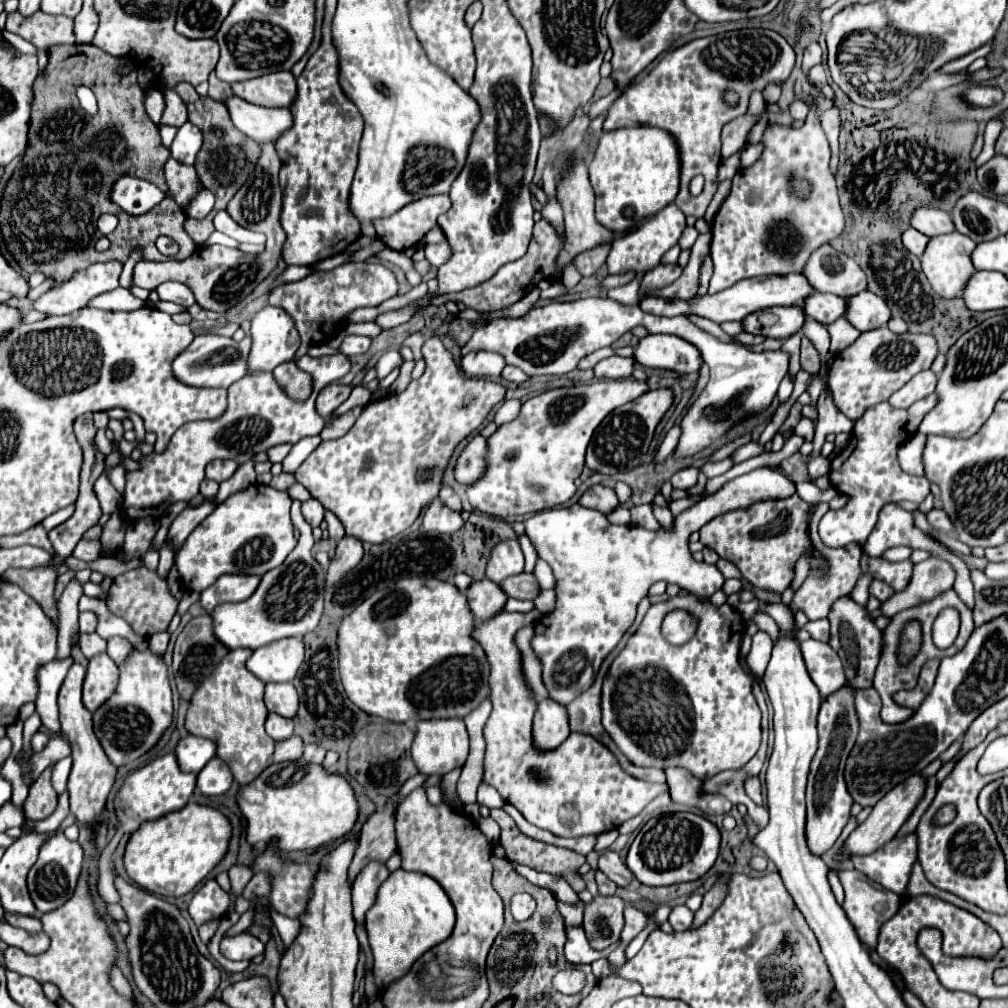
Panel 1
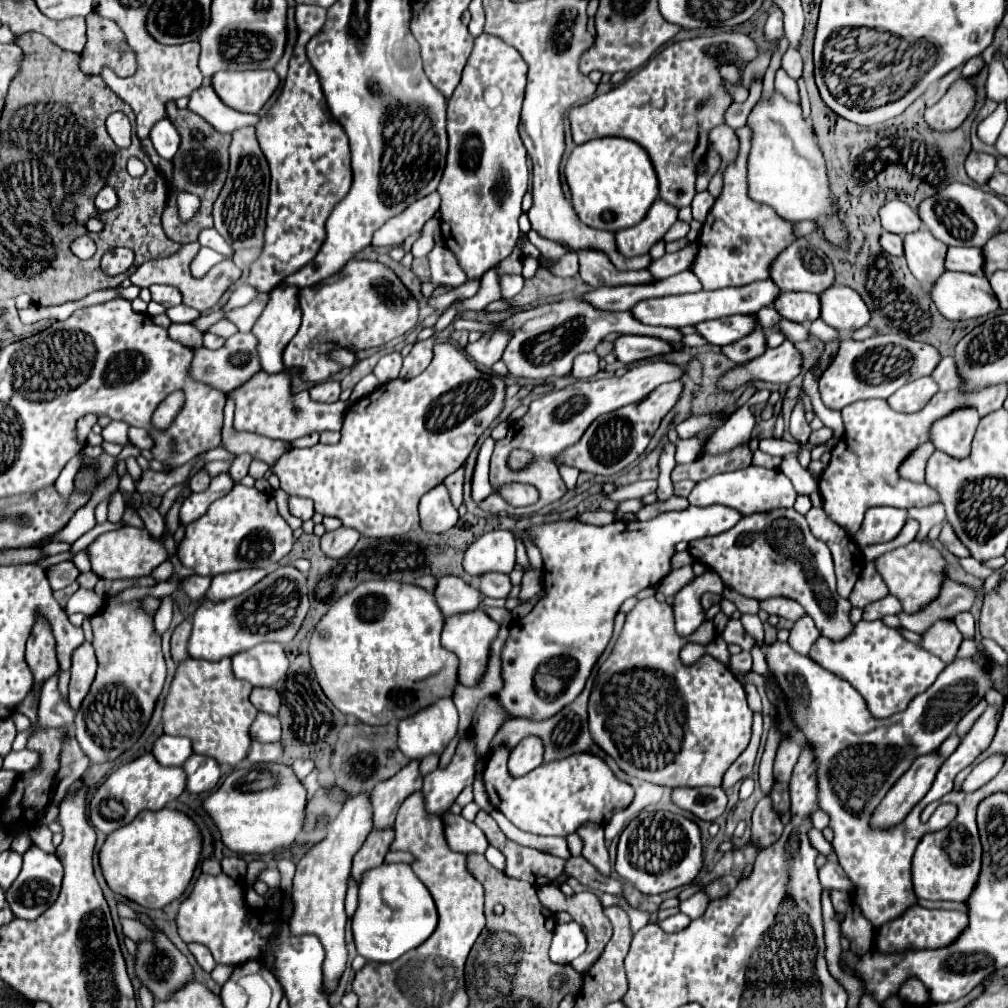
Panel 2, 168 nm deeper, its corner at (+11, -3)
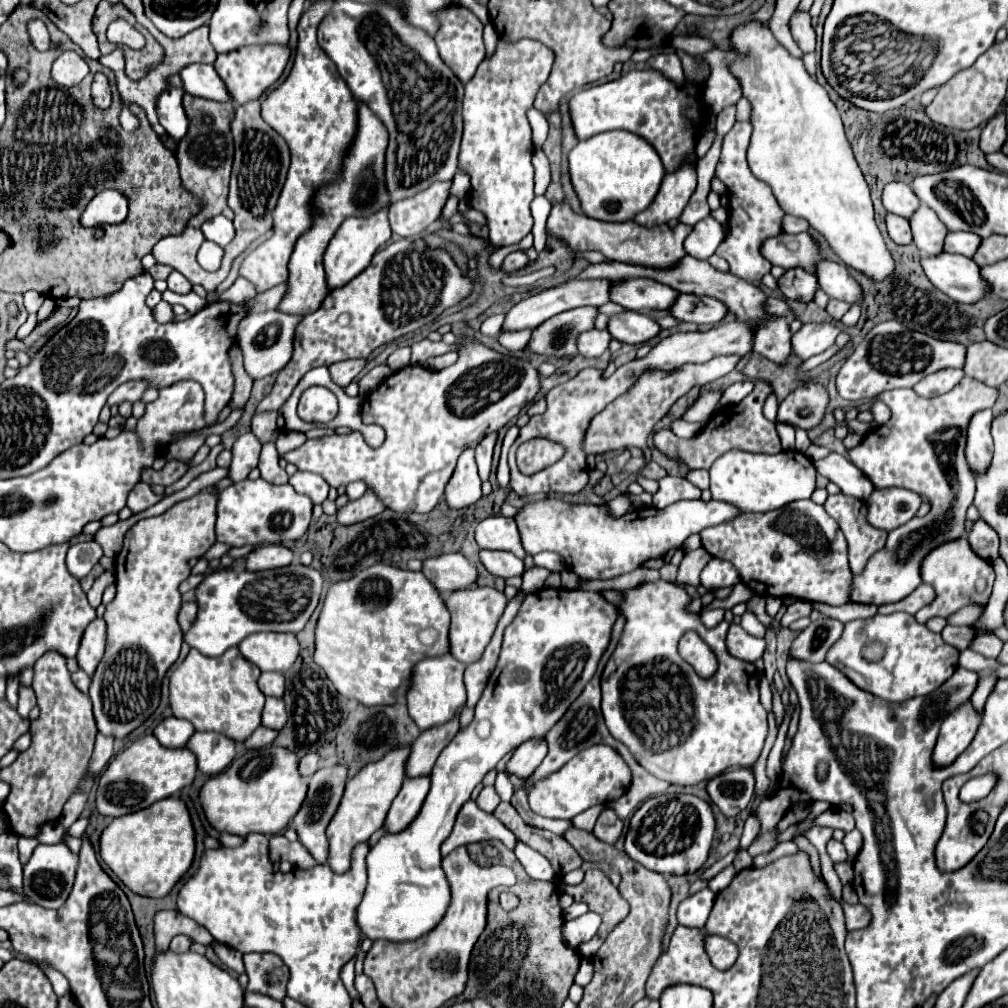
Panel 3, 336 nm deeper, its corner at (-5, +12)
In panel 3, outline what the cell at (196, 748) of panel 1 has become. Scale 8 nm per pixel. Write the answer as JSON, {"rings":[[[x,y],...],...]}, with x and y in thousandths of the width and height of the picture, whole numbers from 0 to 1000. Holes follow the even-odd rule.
{"rings":[[[163,712],[155,722],[153,722],[153,730],[157,732],[157,736],[165,742],[181,742],[185,740],[187,732],[192,728],[192,720],[187,714],[179,714],[179,712]]]}

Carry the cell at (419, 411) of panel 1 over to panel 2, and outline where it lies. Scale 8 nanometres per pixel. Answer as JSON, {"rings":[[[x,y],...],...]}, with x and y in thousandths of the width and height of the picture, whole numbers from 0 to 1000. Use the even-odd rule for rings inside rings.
{"rings":[[[431,340],[431,356],[421,370],[407,378],[385,378],[345,406],[339,436],[333,441],[315,439],[304,445],[288,445],[274,457],[270,467],[278,475],[278,485],[286,491],[310,495],[313,509],[337,515],[341,523],[357,527],[359,533],[379,535],[401,531],[415,519],[417,493],[462,457],[478,428],[494,414],[500,402],[500,384],[498,374],[474,368],[452,344]]]}

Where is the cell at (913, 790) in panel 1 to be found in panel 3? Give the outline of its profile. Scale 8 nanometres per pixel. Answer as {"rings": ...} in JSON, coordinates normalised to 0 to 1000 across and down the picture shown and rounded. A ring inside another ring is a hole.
{"rings":[[[962,694],[952,698],[948,704],[944,704],[933,720],[931,738],[925,750],[927,756],[931,760],[944,758],[966,734],[972,714],[974,714],[974,708],[964,700]]]}

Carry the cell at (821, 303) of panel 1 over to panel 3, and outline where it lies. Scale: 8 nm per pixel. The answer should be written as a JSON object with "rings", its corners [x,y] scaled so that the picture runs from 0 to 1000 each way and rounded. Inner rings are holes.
{"rings":[[[786,266],[786,268],[780,268],[778,274],[772,276],[772,286],[782,298],[804,300],[812,282],[810,282],[808,272],[800,270],[798,266]]]}

